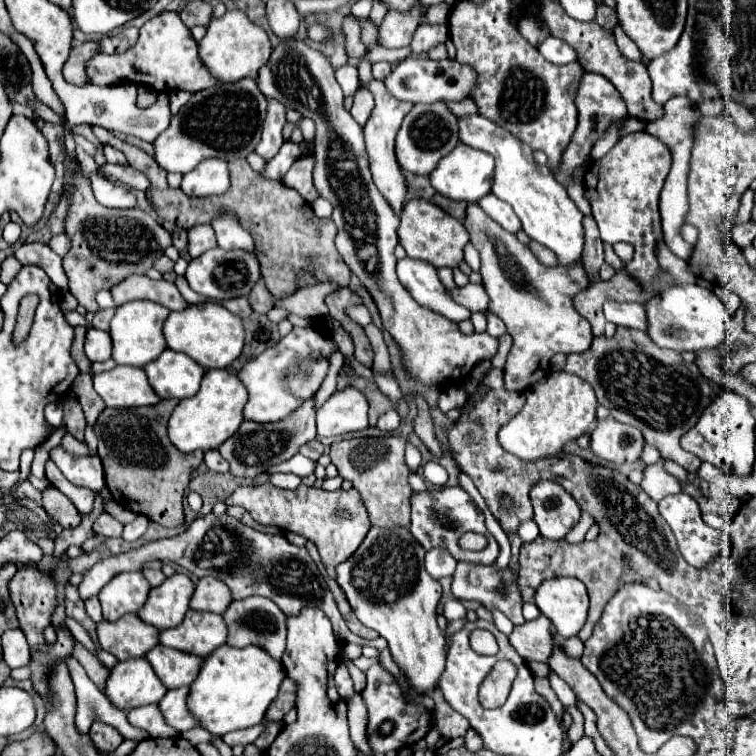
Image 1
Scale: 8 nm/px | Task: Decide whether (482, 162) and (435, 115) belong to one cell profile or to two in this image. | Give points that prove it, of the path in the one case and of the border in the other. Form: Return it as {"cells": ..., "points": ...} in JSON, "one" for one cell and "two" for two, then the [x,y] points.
{"cells":"two","points":[[428,176],[433,172],[433,169],[435,169],[437,163],[439,163],[439,161],[443,157],[445,157],[445,155],[448,155],[460,142]]}

